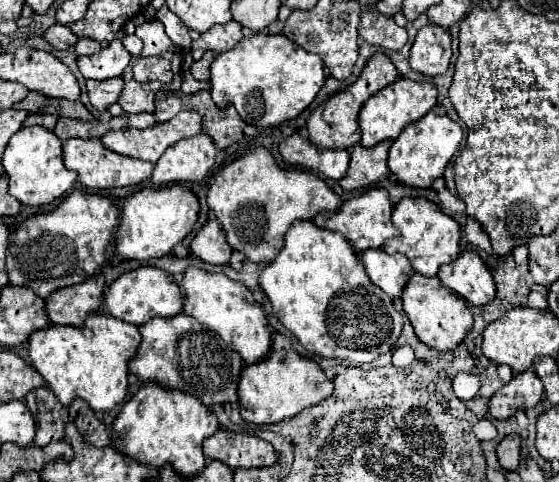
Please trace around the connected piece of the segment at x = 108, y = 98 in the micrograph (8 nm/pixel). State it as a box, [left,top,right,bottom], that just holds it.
[88,78,124,112]

